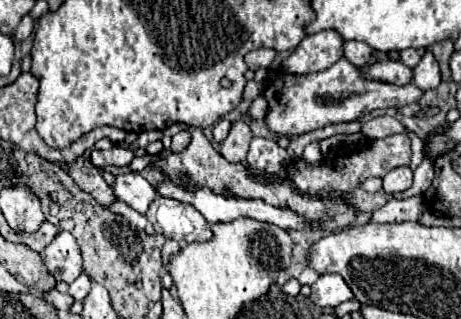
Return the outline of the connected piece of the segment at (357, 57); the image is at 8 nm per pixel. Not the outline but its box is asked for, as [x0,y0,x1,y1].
[345,40,373,66]

